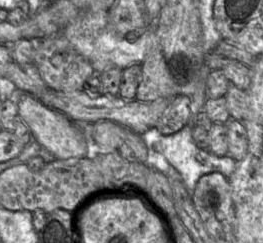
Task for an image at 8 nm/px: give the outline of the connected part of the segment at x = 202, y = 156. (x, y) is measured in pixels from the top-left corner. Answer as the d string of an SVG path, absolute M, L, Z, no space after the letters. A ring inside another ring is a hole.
M190 119L190 123L175 134L156 135L149 139L151 147L177 170L190 193L201 176L219 172L229 178L238 164L230 155L217 156L209 150L199 148L193 140L193 127Z

